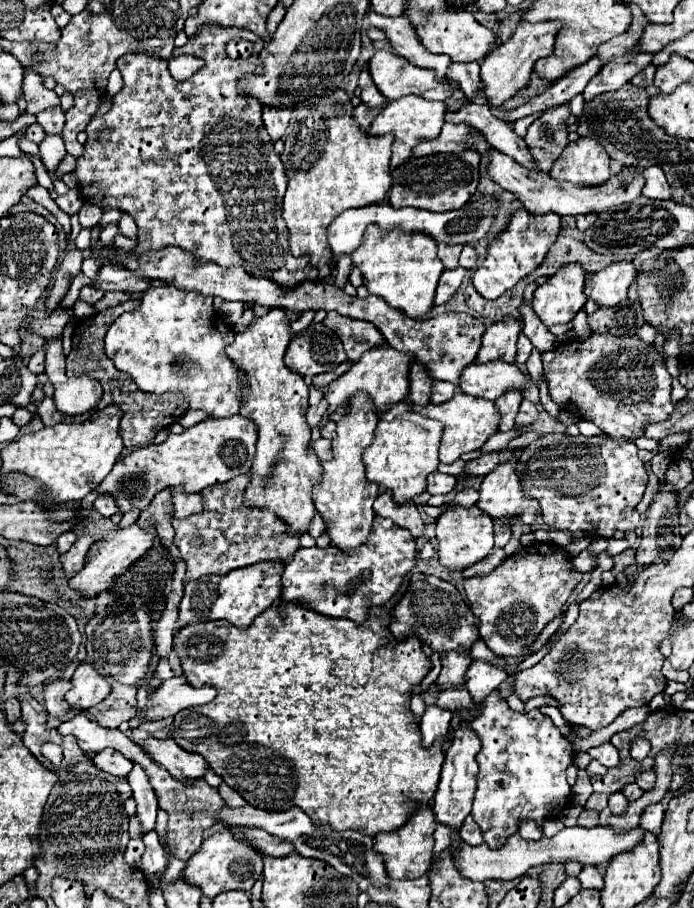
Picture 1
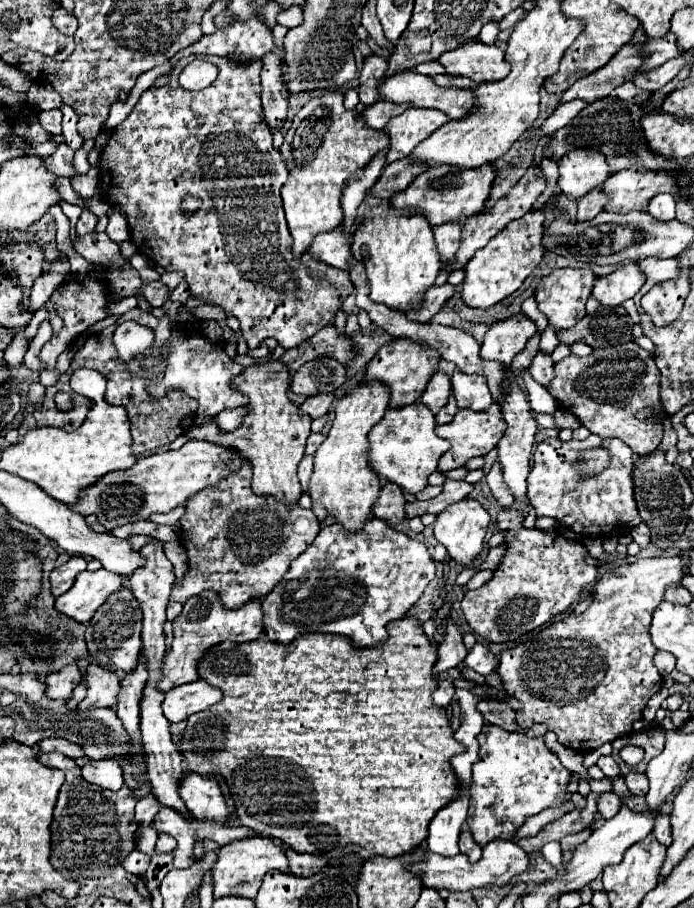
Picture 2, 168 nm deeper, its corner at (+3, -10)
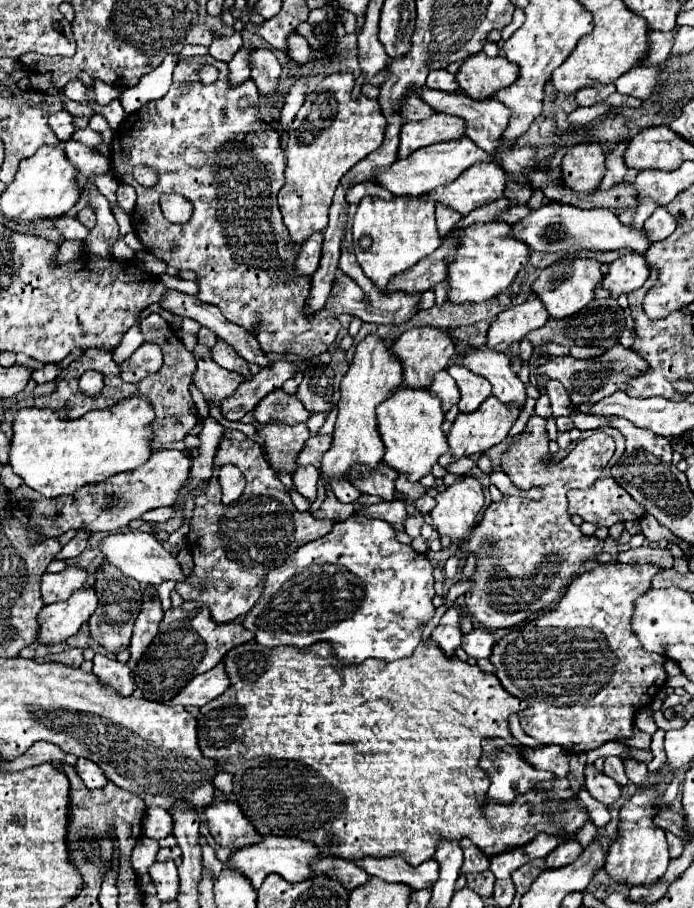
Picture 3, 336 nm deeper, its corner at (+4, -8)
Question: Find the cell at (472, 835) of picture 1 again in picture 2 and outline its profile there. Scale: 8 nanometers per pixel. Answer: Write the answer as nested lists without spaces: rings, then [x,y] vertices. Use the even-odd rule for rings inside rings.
[[[463,827],[463,831],[461,831],[461,837],[459,837],[459,849],[461,849],[461,853],[465,853],[467,857],[469,857],[469,861],[479,861],[479,857],[481,857],[481,847],[475,843],[475,839],[473,839],[473,835],[471,835],[471,831],[467,829],[467,827]]]

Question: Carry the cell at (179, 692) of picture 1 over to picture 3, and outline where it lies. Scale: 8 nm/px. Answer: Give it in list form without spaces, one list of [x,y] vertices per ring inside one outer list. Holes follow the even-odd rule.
[[[218,663],[214,669],[206,671],[204,675],[196,675],[172,701],[170,705],[196,705],[204,707],[206,703],[220,697],[230,687],[230,681],[224,673],[224,665]]]

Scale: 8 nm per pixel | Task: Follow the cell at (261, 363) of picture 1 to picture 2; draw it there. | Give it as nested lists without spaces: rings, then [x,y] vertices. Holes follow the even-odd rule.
[[[267,361],[251,365],[233,387],[249,397],[249,415],[233,433],[211,435],[211,443],[239,449],[253,465],[253,491],[257,495],[271,495],[283,505],[295,505],[301,497],[301,483],[297,479],[297,465],[305,455],[305,441],[311,433],[309,417],[299,415],[299,407],[287,399],[289,375],[281,361]]]

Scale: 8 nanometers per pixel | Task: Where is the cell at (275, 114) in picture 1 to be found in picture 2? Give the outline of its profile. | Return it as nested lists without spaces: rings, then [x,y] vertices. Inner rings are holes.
[[[267,53],[261,69],[261,105],[271,129],[279,129],[287,117],[287,87],[283,81],[281,59],[275,53]]]

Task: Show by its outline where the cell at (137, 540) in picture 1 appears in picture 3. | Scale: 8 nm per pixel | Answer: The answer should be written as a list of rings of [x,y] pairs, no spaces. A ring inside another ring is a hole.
[[[80,587],[66,601],[50,603],[38,615],[40,633],[38,639],[44,643],[60,643],[74,635],[82,623],[96,611],[96,589]]]

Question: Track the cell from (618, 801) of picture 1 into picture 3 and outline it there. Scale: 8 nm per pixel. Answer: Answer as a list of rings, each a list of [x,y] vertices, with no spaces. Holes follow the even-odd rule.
[[[588,765],[584,775],[586,775],[586,783],[584,785],[586,785],[588,793],[596,801],[600,801],[602,805],[610,807],[610,805],[614,805],[620,799],[620,785],[614,779],[606,777],[604,773],[598,773],[594,769],[594,765]]]

